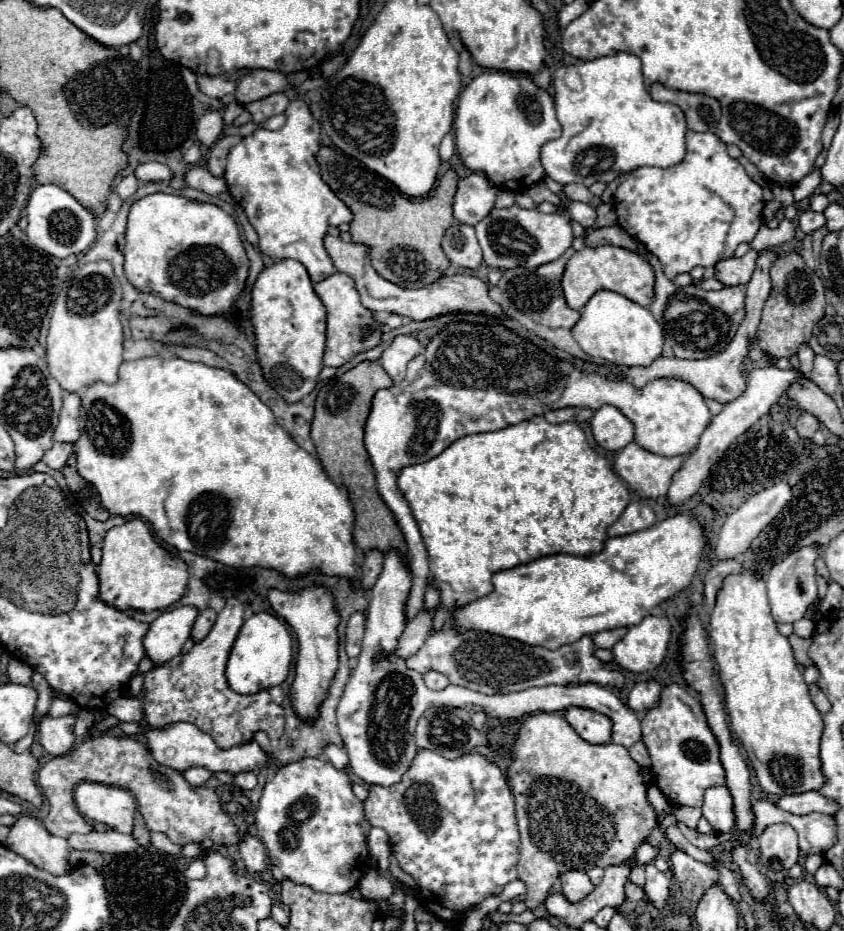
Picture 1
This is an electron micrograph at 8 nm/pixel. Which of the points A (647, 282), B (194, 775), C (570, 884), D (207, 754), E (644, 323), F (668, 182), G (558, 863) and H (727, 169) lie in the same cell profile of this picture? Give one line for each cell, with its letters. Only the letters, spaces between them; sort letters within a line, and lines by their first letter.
A
B
C
D
E
F H
G

